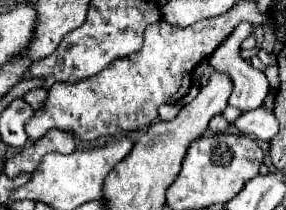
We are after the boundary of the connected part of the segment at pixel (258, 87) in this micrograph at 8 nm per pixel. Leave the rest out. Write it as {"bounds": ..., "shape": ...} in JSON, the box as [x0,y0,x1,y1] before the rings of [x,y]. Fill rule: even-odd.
{"bounds":[209,22,269,112],"shape":[[[243,22],[235,32],[227,38],[209,57],[209,64],[216,70],[227,72],[233,80],[233,94],[229,98],[229,106],[239,108],[241,112],[255,110],[263,104],[269,94],[269,82],[261,70],[255,70],[247,60],[239,56],[239,44],[255,30],[255,24]]]}

